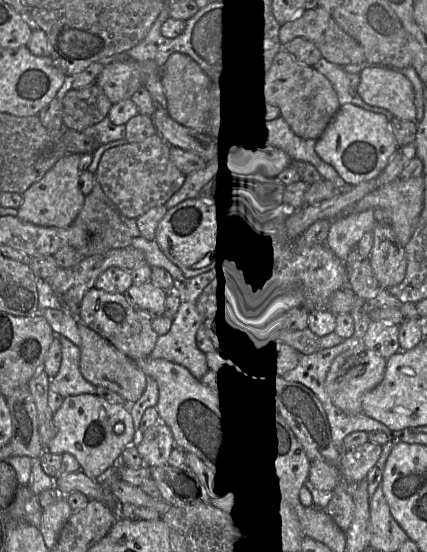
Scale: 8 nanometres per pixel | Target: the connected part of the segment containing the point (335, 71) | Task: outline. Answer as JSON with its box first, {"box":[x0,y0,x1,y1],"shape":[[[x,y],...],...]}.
{"box":[314,58,394,122],"shape":[[[321,58],[314,69],[325,76],[333,86],[340,106],[353,104],[371,112],[379,113],[390,122],[394,116],[387,110],[373,107],[366,104],[358,95],[357,88],[360,82],[360,76],[357,73],[347,72],[343,66],[333,64]]]}

